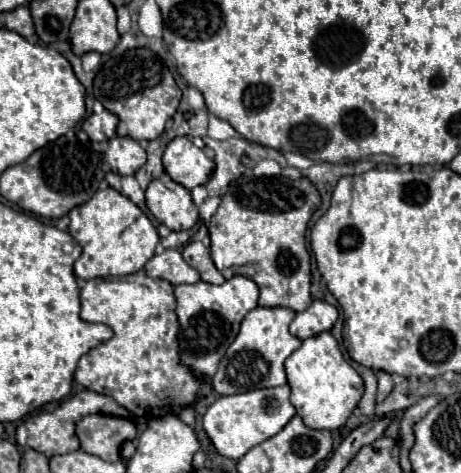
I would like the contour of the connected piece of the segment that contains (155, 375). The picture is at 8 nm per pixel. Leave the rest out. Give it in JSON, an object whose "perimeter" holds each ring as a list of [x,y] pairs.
{"perimeter":[[[143,272],[121,278],[93,278],[81,288],[81,318],[103,322],[113,328],[113,338],[101,342],[81,356],[75,380],[87,390],[113,398],[133,416],[153,418],[155,412],[177,412],[201,396],[211,394],[211,386],[195,378],[179,362],[173,286]]]}

